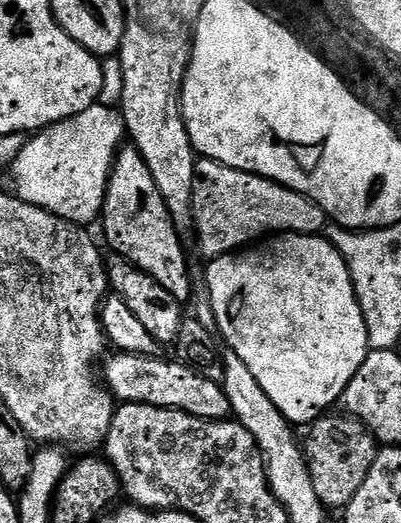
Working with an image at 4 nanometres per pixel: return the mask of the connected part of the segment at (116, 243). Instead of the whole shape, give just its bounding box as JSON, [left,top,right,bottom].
[103,146,193,302]

